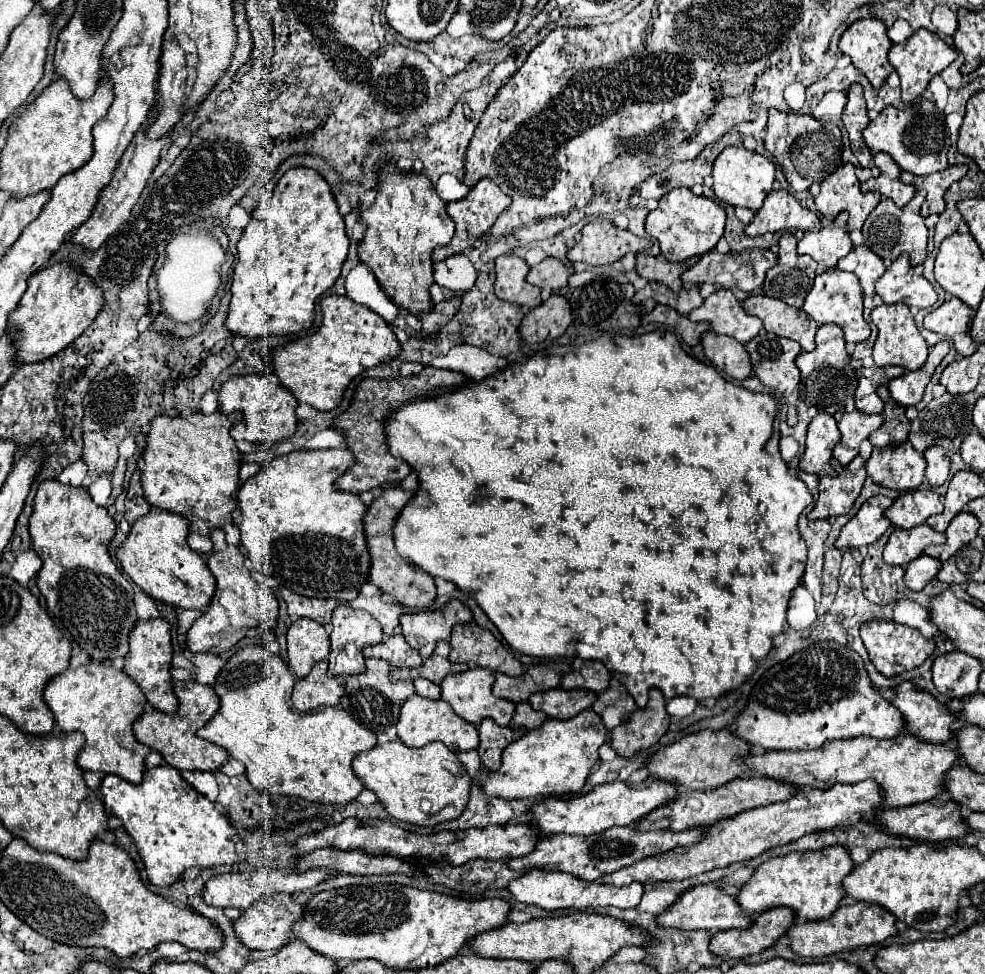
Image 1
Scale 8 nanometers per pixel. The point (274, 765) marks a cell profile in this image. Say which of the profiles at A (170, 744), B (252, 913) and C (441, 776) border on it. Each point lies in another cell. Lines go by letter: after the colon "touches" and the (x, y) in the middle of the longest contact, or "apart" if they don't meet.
A: touches (208, 721)
B: apart
C: touches (352, 767)

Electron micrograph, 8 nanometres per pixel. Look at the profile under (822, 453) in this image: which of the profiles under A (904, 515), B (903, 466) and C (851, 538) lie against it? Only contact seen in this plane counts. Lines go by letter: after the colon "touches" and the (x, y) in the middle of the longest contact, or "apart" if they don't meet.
A: apart
B: apart
C: apart

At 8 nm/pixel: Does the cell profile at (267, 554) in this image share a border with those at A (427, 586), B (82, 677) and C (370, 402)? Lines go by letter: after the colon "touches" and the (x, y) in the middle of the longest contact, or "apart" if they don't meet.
A: touches (366, 543)
B: apart
C: touches (345, 471)

